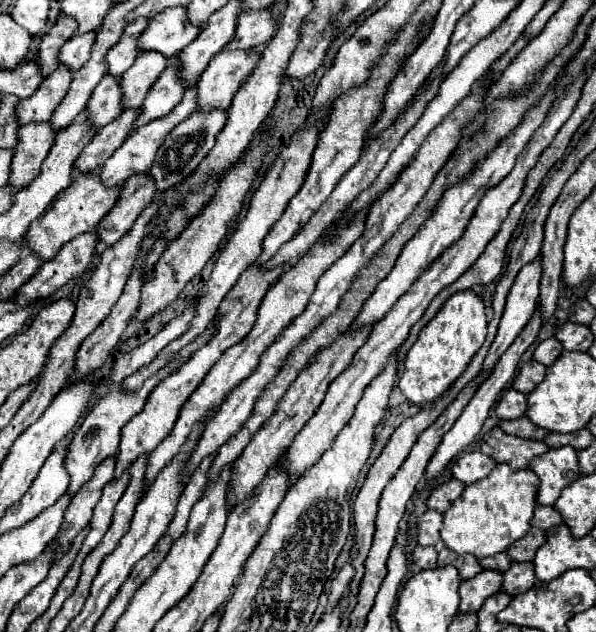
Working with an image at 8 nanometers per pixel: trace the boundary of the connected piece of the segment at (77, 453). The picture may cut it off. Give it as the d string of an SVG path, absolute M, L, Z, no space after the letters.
M155 374L153 378L149 378L141 390L137 390L137 394L127 394L127 392L121 392L119 388L113 388L107 396L103 396L85 416L85 420L81 422L81 426L75 430L75 436L69 444L69 452L67 452L67 458L65 458L65 468L67 468L67 474L71 478L69 482L69 488L67 488L67 494L75 494L95 472L95 468L109 456L115 456L117 454L117 448L119 448L119 440L121 440L121 428L135 416L143 410L145 406L145 400L149 396L149 392L153 390L153 386L159 384L159 374Z

